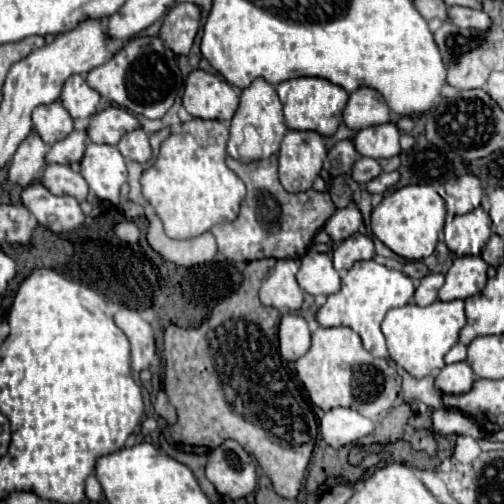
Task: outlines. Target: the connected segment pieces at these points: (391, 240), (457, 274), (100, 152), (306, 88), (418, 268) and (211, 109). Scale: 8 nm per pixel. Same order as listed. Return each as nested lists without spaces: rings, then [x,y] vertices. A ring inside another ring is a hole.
[[[412,184],[398,190],[392,190],[384,196],[384,200],[372,210],[372,232],[384,242],[392,252],[406,260],[422,260],[428,258],[436,244],[440,230],[444,228],[446,204],[442,196],[431,184]]]
[[[480,256],[456,258],[446,274],[446,282],[440,288],[440,300],[464,300],[484,290],[488,264]]]
[[[90,142],[82,158],[82,176],[98,200],[118,202],[120,186],[126,182],[126,162],[116,146]]]
[[[294,78],[276,86],[284,106],[284,120],[290,130],[314,130],[322,136],[332,136],[342,120],[342,110],[348,102],[348,92],[324,78]]]
[[[408,262],[408,264],[404,266],[404,274],[408,274],[414,282],[422,280],[428,272],[430,272],[430,270],[428,270],[428,266],[426,266],[424,262]]]
[[[194,70],[186,78],[182,104],[194,118],[230,120],[238,108],[238,94],[226,80]]]

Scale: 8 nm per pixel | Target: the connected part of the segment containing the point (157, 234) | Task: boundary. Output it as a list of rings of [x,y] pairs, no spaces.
[[[150,212],[146,218],[148,218],[146,240],[162,258],[188,268],[196,264],[206,264],[216,256],[216,242],[210,232],[204,232],[204,236],[196,236],[190,240],[172,240],[164,234],[162,220],[156,214]]]

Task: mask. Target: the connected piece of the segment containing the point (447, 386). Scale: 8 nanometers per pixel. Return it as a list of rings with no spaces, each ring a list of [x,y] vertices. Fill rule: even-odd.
[[[466,362],[448,364],[436,376],[436,388],[444,394],[466,394],[474,384],[474,372]]]

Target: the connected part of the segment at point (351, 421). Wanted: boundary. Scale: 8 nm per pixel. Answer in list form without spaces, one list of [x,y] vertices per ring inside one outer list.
[[[332,408],[320,420],[320,432],[328,446],[340,448],[372,434],[374,424],[350,408]]]

